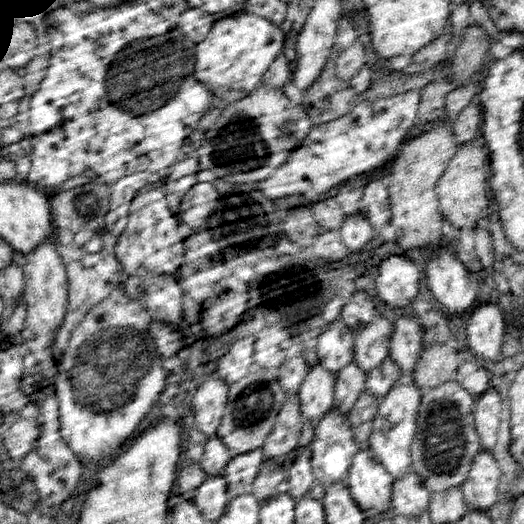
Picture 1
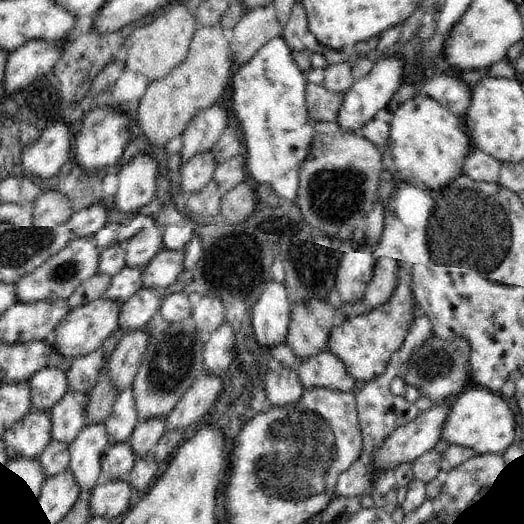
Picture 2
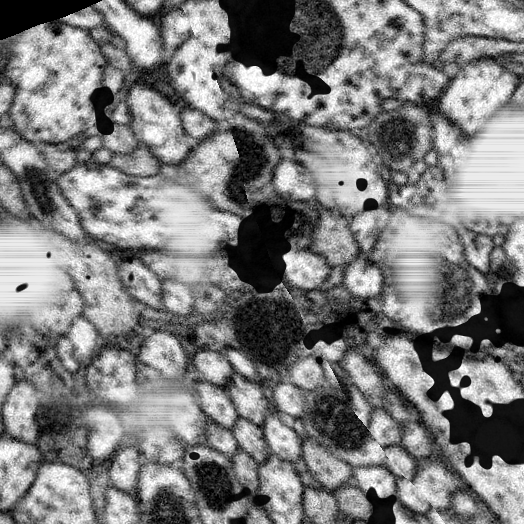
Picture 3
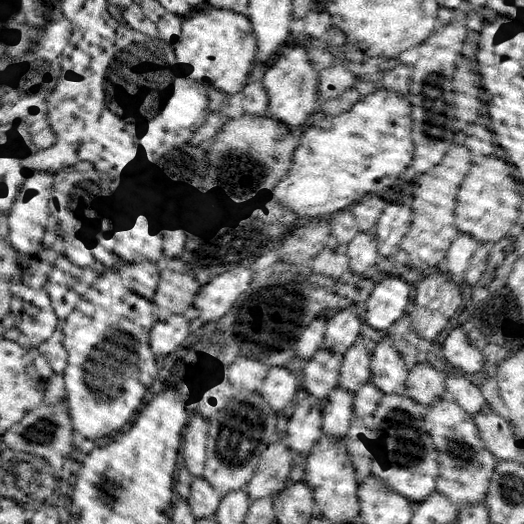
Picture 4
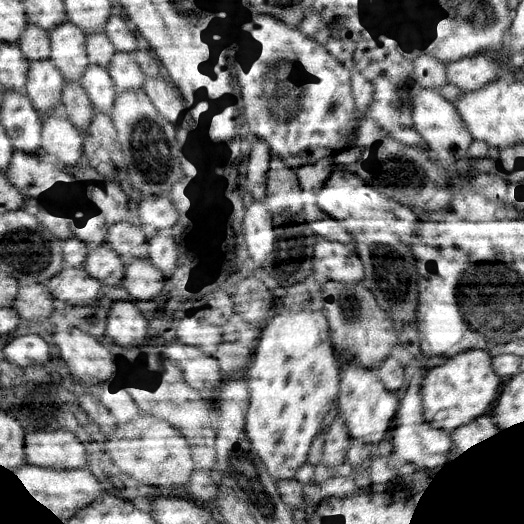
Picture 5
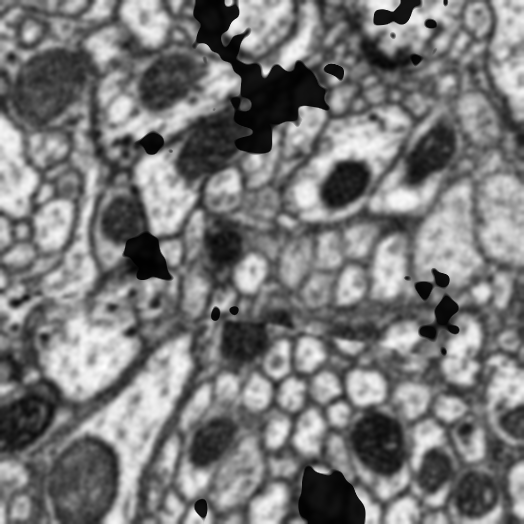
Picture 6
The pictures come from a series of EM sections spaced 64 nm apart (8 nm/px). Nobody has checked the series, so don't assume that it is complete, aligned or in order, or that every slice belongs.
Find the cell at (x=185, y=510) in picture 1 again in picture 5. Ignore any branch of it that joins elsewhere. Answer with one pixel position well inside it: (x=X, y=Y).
(x=89, y=9)

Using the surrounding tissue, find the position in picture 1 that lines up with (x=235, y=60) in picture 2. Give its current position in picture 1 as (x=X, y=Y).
(x=413, y=143)

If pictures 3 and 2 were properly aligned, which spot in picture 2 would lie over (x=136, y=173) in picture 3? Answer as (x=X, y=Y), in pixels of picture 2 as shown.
(x=310, y=103)

